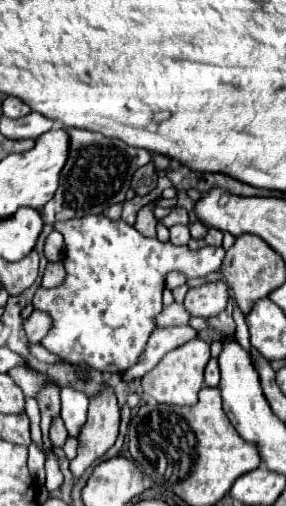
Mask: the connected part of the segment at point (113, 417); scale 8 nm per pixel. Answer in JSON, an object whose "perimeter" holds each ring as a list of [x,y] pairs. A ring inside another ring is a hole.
{"perimeter":[[[104,387],[102,393],[98,397],[94,397],[90,401],[90,409],[88,409],[88,421],[82,427],[82,433],[78,437],[78,455],[74,461],[70,461],[70,471],[72,475],[78,479],[98,457],[102,457],[116,441],[118,437],[118,427],[120,427],[120,407],[116,403],[116,397],[112,393],[110,387]]]}

